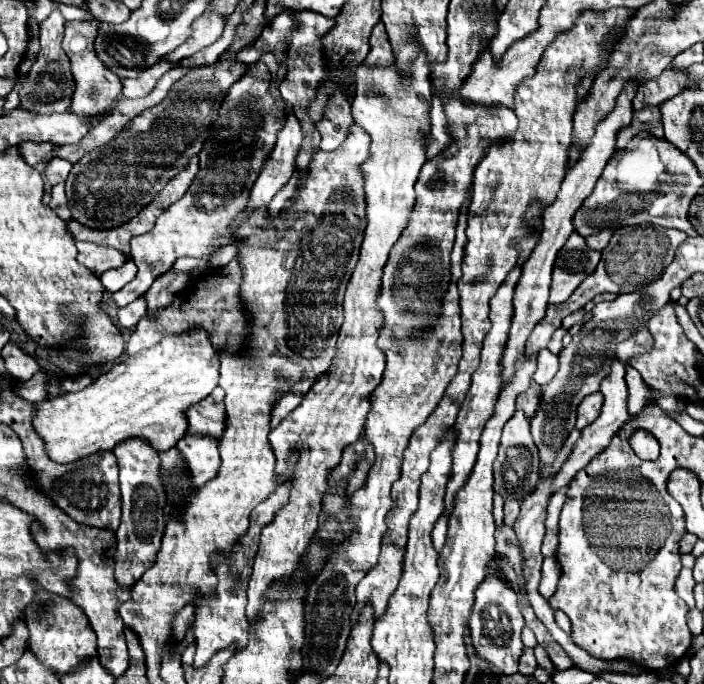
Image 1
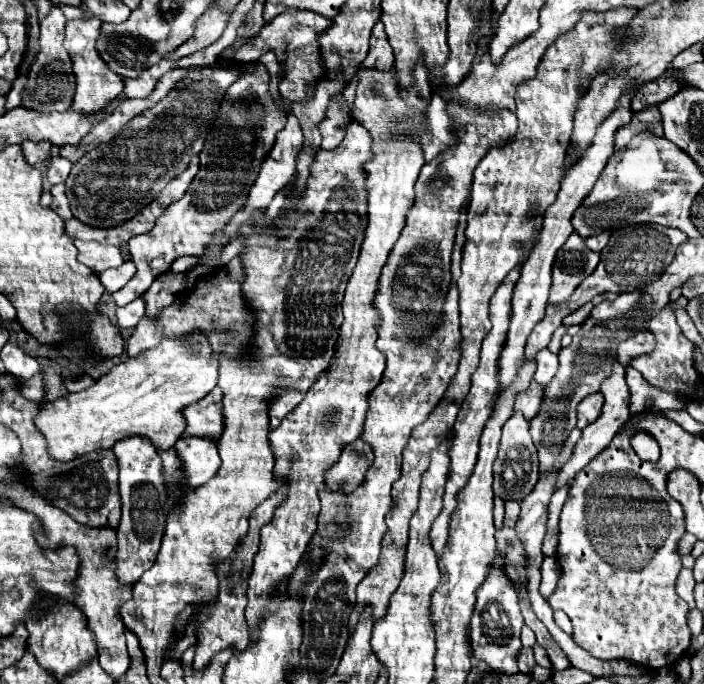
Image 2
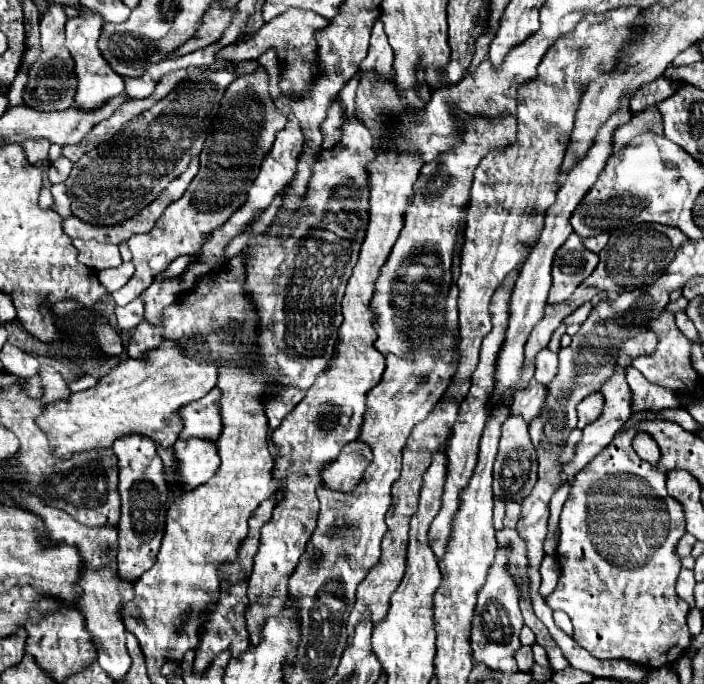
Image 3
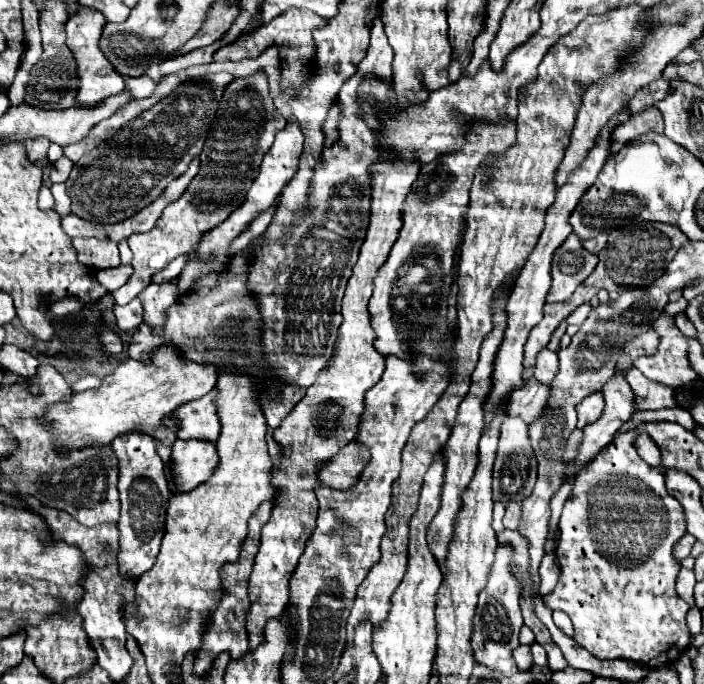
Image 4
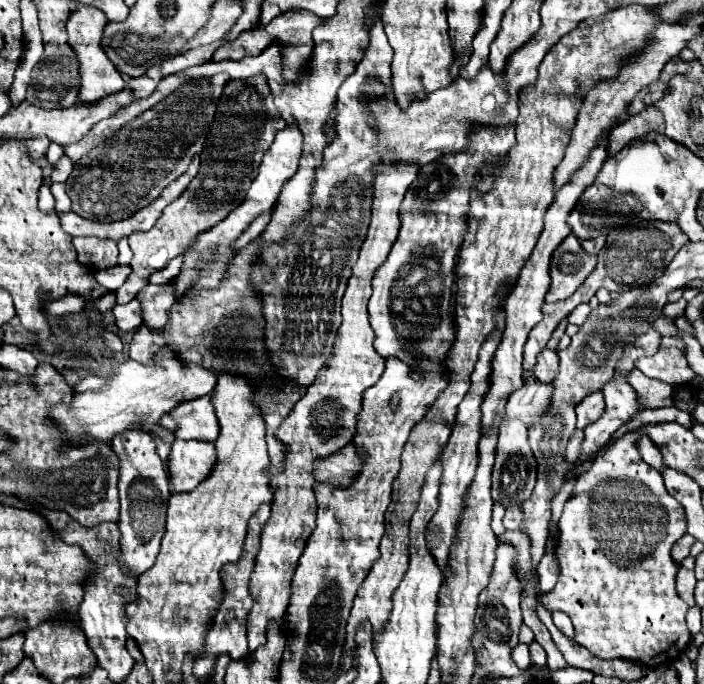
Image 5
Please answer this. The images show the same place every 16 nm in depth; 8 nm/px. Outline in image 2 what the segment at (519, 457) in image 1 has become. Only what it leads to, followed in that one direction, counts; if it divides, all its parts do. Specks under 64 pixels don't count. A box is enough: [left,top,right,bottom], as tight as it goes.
[494,412,538,500]

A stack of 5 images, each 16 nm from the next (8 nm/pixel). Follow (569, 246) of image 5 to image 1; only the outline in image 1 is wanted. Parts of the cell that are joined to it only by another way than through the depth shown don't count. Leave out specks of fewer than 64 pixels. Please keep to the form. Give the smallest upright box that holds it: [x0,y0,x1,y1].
[550,232,600,304]

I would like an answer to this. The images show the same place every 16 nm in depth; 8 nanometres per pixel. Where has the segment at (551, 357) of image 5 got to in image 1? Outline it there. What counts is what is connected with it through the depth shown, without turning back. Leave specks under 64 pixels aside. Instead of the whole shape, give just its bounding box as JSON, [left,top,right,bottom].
[534,350,558,384]

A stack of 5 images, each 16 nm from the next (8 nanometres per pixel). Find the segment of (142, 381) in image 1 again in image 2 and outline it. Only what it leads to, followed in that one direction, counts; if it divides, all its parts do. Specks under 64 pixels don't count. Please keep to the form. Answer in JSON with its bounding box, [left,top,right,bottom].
[34,332,220,462]

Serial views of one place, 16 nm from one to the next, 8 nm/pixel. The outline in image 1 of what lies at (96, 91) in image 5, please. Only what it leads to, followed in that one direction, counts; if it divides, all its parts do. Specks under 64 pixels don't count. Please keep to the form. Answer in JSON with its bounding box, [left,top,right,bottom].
[62,22,122,120]

